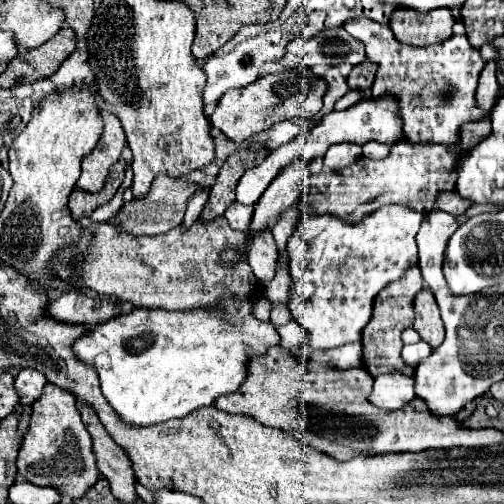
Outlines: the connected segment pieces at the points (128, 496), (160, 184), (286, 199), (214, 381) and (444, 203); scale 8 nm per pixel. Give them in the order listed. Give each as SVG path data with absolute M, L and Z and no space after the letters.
M76 399L76 407L82 415L82 421L92 435L94 441L94 455L96 455L96 467L98 471L110 481L110 489L122 503L134 503L136 491L134 491L134 471L128 455L116 441L106 433L104 425L100 423L96 411L88 405Z
M160 175L152 181L152 187L150 191L146 193L144 199L132 199L132 201L126 201L120 211L116 213L114 217L114 225L120 229L120 231L126 231L130 235L160 235L160 233L166 233L170 231L172 227L180 225L182 223L182 217L184 217L184 211L186 211L186 201L192 193L196 193L196 183L190 183L186 179L174 179L174 177L168 177L168 175Z
M292 159L254 205L252 227L246 235L254 235L256 231L270 227L286 207L290 207L300 195L304 195L304 191L308 191L308 183L310 167L304 167L300 159Z
M228 299L224 301L224 311L132 309L130 313L120 313L106 323L90 327L74 341L72 351L82 363L98 373L102 395L118 413L120 421L130 427L156 425L174 417L184 417L194 409L212 405L216 397L236 391L246 375L246 359L252 355L262 355L262 351L280 343L280 335L270 321L258 321L252 316L252 305L252 299Z
M448 191L448 195L440 195L440 203L436 203L434 209L442 209L454 217L460 217L460 215L464 215L464 211L468 207L470 205L464 203L464 199L460 199L460 195L456 195L456 191Z

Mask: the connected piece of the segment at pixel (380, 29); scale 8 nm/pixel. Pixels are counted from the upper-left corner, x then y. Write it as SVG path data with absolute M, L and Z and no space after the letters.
M368 17L348 19L342 27L366 45L366 59L378 65L372 95L380 97L384 93L392 93L398 97L400 113L404 119L404 139L412 143L428 141L452 145L456 143L460 125L468 123L468 119L490 115L486 111L480 111L474 103L478 75L486 61L468 43L466 35L452 35L440 45L412 47L402 45L392 35L390 27L380 25L378 21L372 21Z

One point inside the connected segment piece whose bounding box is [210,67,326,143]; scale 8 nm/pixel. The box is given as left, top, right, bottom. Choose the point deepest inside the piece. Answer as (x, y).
(240, 113)

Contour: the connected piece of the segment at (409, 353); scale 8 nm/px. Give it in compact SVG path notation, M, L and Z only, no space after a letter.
M418 341L414 345L404 345L401 352L402 361L410 367L416 367L418 361L426 359L432 353L432 347L424 341Z

